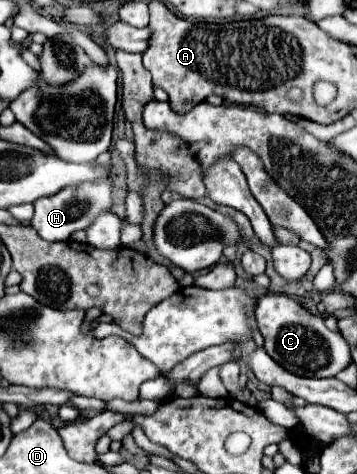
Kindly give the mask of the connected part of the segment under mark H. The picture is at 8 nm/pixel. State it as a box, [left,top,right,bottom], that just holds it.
[31,179,113,241]

